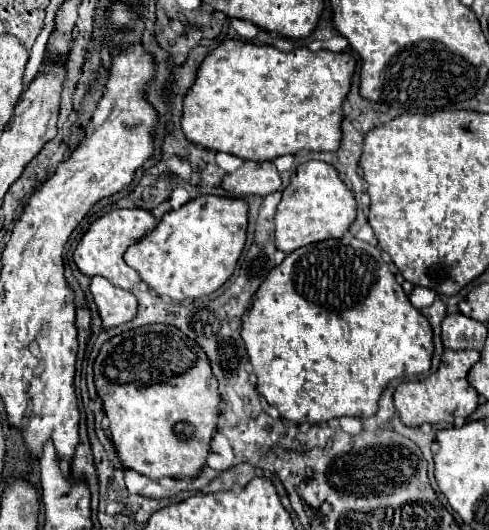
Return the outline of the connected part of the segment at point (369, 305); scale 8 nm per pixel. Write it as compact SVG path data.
M345 235L341 239L327 239L327 241L319 241L301 249L295 249L293 253L289 253L285 257L285 261L271 269L267 279L259 285L257 293L253 295L253 303L249 307L249 311L241 317L243 325L241 325L241 337L245 341L247 347L247 355L249 355L249 363L253 365L253 373L257 377L257 391L267 399L269 405L277 407L279 415L283 419L289 419L293 423L321 423L321 421L329 421L335 417L343 417L343 415L351 415L351 417L373 417L377 413L377 401L383 393L383 389L387 387L387 383L391 379L403 377L408 371L409 377L414 377L420 373L420 367L425 367L425 371L429 371L431 367L431 355L433 355L433 331L431 325L427 321L427 317L415 309L407 295L403 293L401 285L395 281L395 275L389 271L387 263L381 257L381 251L365 241L359 241L351 235Z

